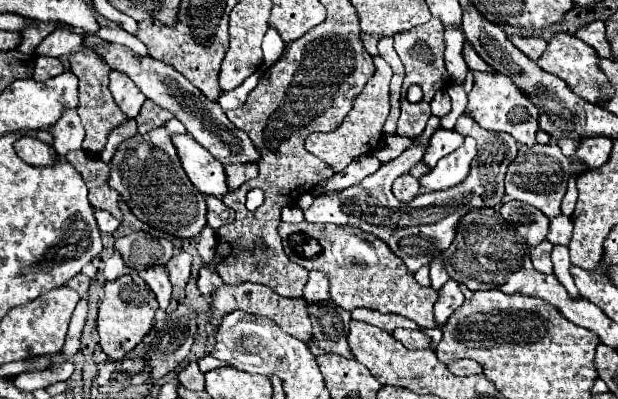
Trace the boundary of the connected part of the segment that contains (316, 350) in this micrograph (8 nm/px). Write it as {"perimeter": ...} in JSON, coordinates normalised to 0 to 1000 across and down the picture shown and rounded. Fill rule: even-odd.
{"perimeter":[[[528,754],[528,764],[502,764],[502,805],[508,825],[508,855],[502,855],[498,870],[508,890],[537,882],[573,900],[570,875],[563,870],[563,779],[540,764],[540,754]]]}

